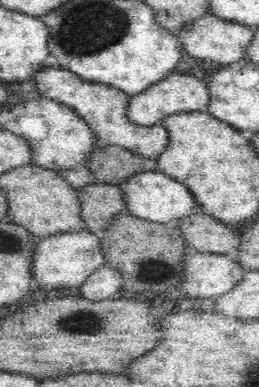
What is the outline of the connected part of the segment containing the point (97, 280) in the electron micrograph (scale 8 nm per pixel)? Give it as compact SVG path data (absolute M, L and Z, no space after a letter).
M101 266L91 272L79 286L80 296L87 300L105 300L118 292L122 284L122 277L117 270Z

